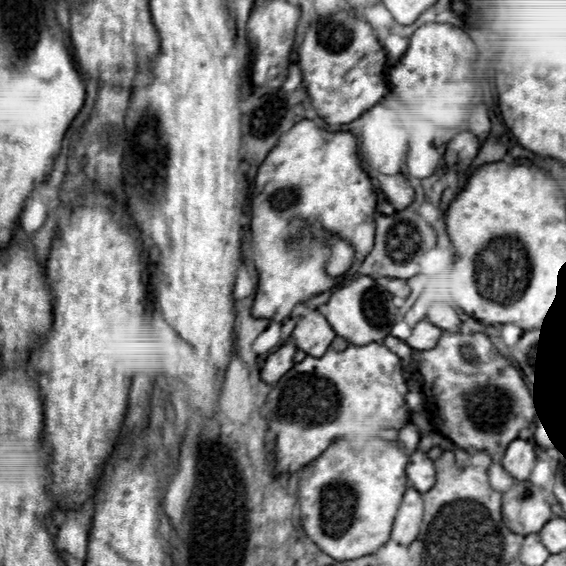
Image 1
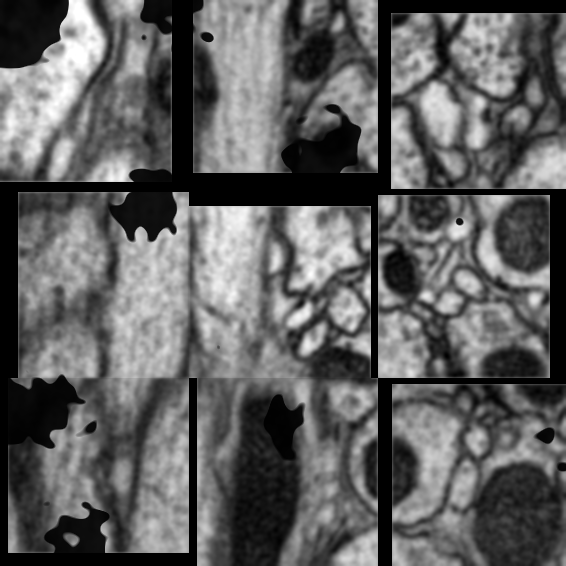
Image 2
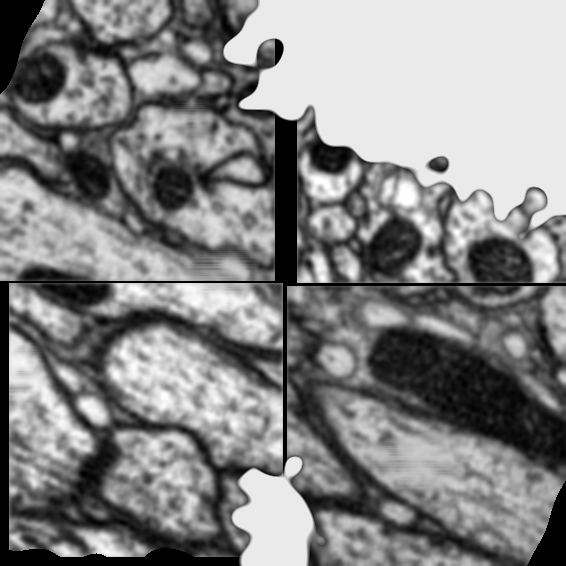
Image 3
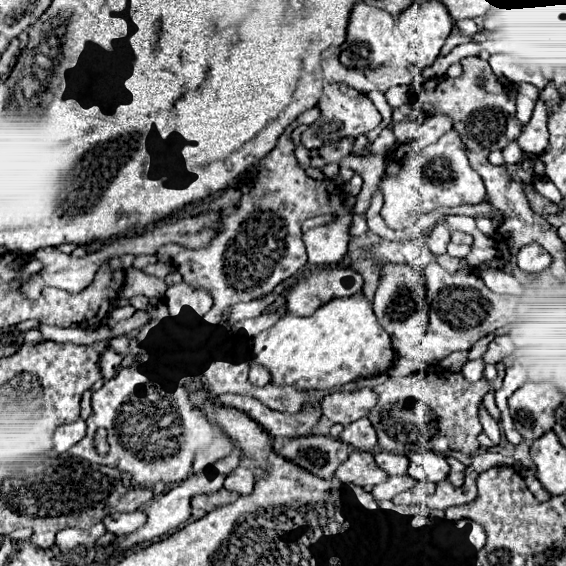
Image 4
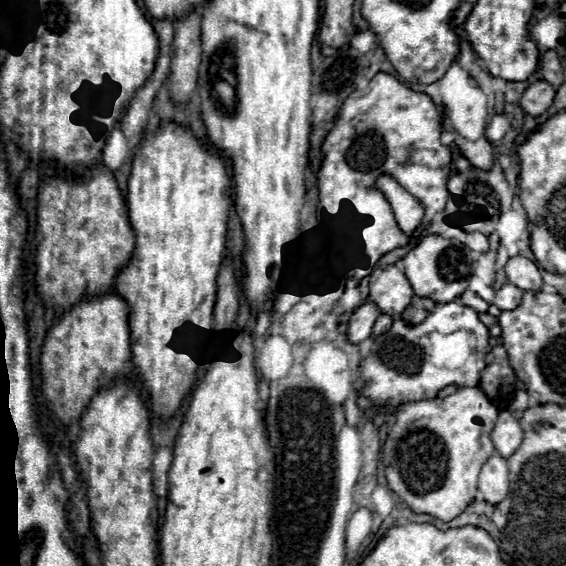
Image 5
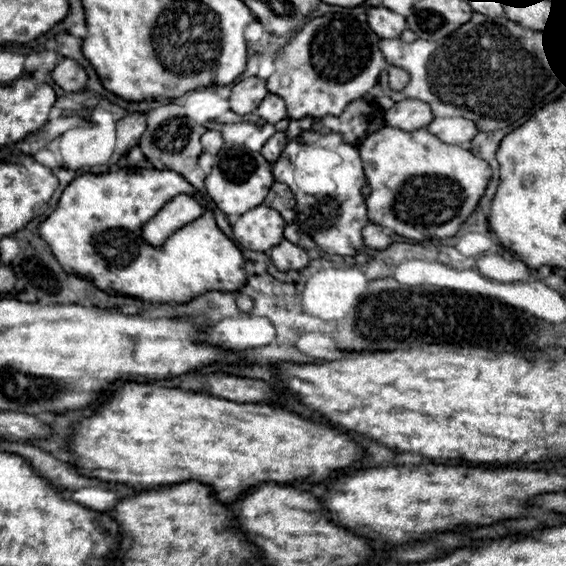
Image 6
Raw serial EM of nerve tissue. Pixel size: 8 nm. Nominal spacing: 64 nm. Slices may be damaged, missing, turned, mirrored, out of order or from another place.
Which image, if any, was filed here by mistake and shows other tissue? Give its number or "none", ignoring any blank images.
4

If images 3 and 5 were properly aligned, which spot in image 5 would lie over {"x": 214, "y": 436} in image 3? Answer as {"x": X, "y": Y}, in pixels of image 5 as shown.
{"x": 140, "y": 284}

